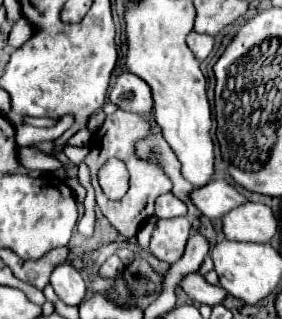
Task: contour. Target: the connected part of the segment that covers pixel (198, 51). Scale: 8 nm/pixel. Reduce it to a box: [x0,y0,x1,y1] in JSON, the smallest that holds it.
[187,32,213,60]

